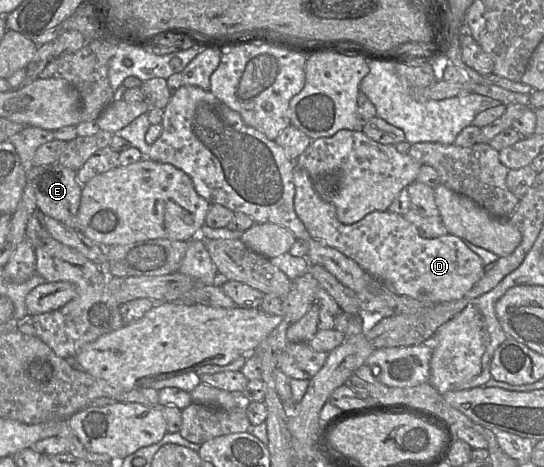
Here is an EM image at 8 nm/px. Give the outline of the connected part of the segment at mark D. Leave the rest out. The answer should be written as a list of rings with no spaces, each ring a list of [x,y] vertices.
[[[296,164],[293,181],[295,185],[294,210],[310,236],[351,258],[373,278],[397,294],[432,304],[449,302],[463,298],[481,278],[485,264],[466,246],[463,239],[452,234],[431,239],[423,238],[402,215],[389,211],[374,211],[354,224],[342,224],[337,219],[334,205],[319,197],[308,172]]]

